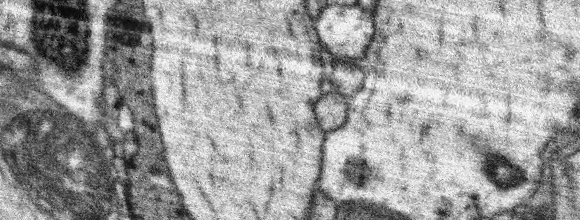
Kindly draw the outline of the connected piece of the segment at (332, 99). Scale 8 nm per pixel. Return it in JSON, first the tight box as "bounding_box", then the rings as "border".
{"bounding_box":[314,90,348,132],"border":[[[332,90],[321,97],[319,102],[314,105],[318,125],[322,127],[324,132],[340,128],[346,122],[348,99],[340,91]]]}

